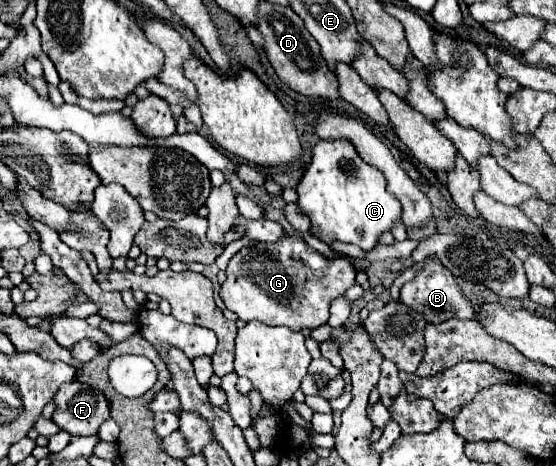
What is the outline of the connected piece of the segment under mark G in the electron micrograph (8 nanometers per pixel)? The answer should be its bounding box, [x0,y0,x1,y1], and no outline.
[221,235,355,331]

